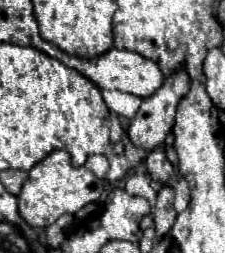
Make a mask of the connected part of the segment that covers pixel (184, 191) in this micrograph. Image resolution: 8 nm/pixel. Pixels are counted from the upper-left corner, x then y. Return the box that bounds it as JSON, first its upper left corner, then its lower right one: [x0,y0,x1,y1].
[174,178,190,212]

